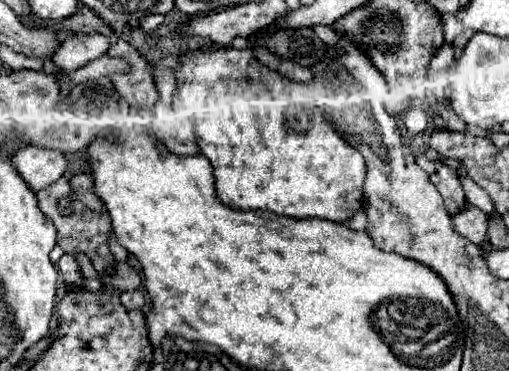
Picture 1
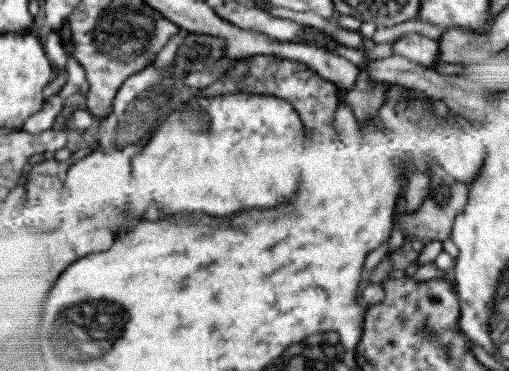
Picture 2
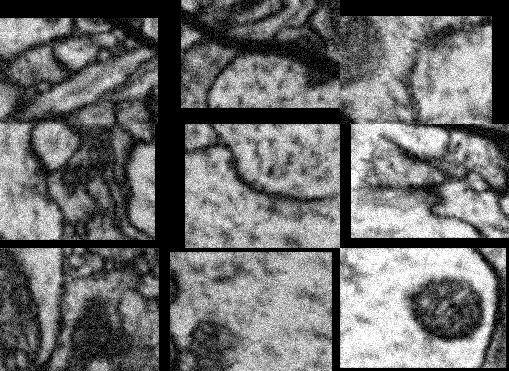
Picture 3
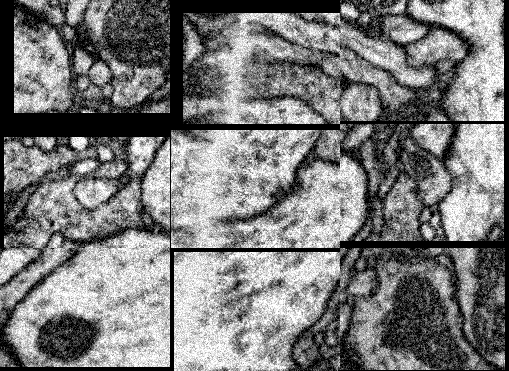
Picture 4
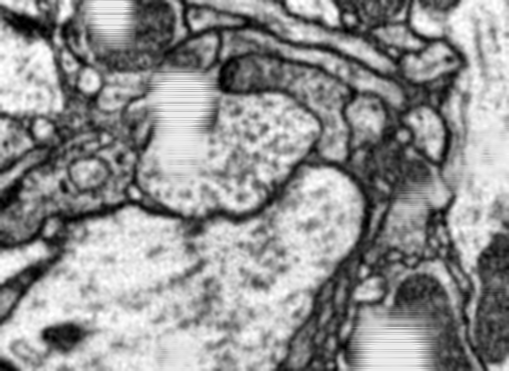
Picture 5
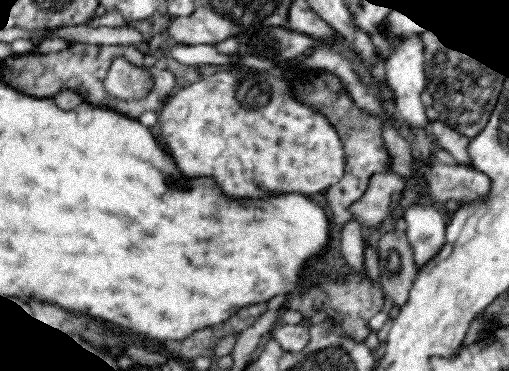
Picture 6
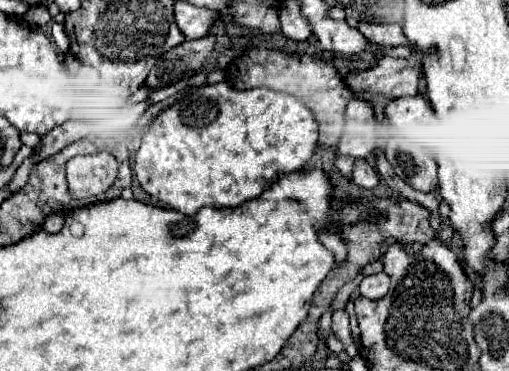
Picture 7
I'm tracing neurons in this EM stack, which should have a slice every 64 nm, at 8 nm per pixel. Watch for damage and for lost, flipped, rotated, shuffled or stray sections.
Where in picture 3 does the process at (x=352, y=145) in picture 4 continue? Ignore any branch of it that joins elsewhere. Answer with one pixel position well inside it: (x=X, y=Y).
(x=138, y=124)

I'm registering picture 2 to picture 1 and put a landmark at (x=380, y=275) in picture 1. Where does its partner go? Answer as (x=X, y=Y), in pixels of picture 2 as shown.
(x=128, y=273)

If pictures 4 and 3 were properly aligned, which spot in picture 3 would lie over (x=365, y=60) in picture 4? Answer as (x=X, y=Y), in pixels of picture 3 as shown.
(x=125, y=77)

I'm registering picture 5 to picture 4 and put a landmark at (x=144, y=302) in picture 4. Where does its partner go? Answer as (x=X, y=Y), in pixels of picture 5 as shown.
(x=144, y=299)

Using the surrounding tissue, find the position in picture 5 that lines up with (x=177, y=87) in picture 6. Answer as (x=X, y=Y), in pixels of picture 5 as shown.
(x=134, y=151)

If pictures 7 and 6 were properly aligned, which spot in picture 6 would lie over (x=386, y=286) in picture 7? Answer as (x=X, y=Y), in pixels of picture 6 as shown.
(x=303, y=344)

